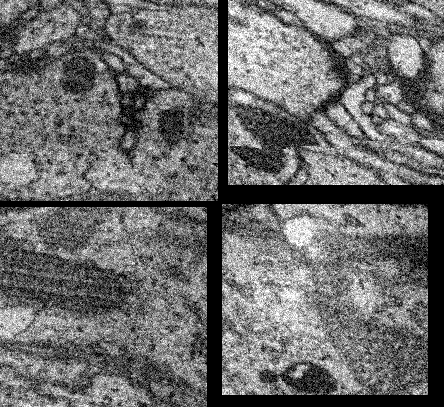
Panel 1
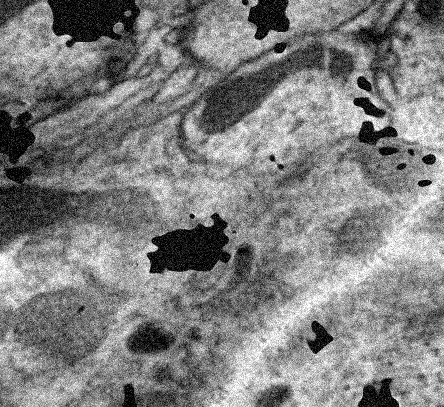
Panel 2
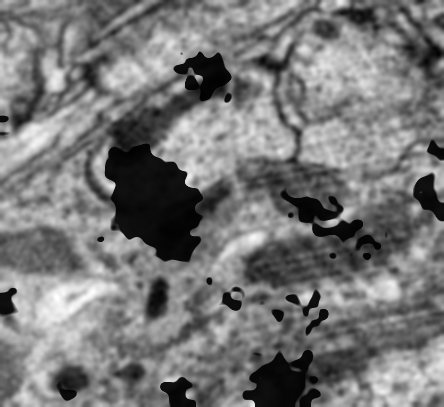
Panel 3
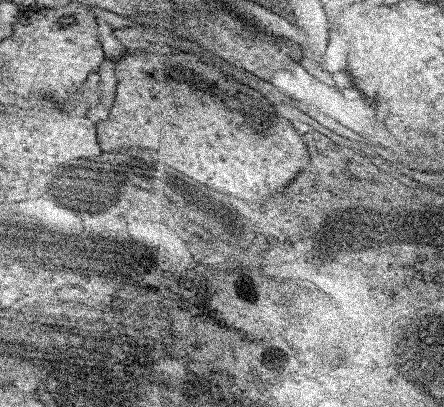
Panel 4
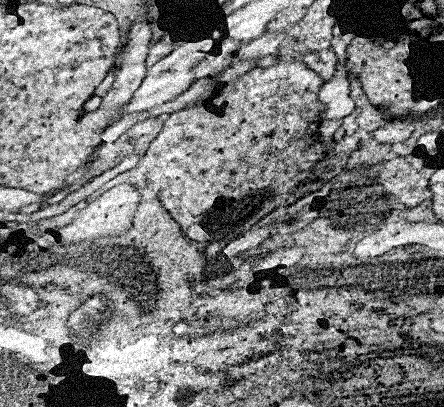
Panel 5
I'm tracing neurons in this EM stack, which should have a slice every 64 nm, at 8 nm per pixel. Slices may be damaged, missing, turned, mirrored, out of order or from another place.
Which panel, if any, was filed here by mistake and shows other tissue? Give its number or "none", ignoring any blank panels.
none

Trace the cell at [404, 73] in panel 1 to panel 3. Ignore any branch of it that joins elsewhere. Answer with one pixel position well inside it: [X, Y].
[22, 34]

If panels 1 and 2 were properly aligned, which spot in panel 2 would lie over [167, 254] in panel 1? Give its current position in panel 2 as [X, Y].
[294, 194]

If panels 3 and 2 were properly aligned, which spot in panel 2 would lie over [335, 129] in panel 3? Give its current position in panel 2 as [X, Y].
[429, 107]

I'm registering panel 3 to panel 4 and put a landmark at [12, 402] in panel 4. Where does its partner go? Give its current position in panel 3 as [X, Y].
[396, 406]

